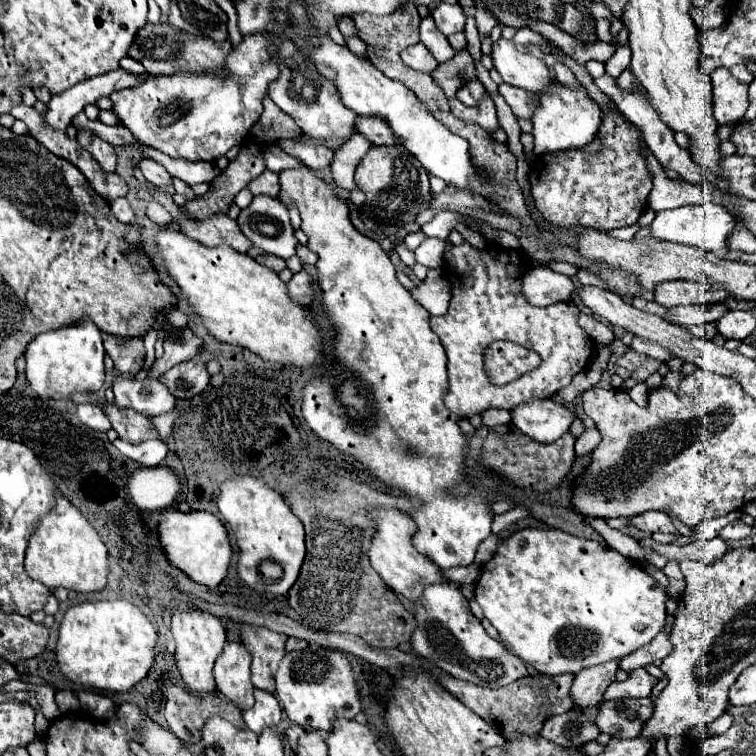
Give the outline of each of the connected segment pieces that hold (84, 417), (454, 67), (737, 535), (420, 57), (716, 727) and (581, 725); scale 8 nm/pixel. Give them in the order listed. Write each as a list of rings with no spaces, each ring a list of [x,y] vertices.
[[[91,403],[77,405],[77,417],[79,417],[79,421],[83,425],[87,425],[87,427],[91,427],[95,431],[107,431],[111,427],[107,415],[99,407],[95,407]]]
[[[467,49],[455,53],[455,57],[447,63],[441,63],[435,73],[431,73],[433,79],[443,87],[447,99],[453,99],[457,89],[469,81],[469,79],[475,79],[475,63],[473,63],[473,57],[469,55]]]
[[[737,519],[737,521],[729,523],[727,527],[723,527],[721,533],[719,533],[719,537],[725,539],[725,541],[739,541],[739,539],[745,539],[749,533],[751,533],[751,527]]]
[[[417,43],[413,47],[407,47],[403,53],[401,53],[401,59],[407,67],[415,69],[415,71],[421,71],[421,73],[429,73],[433,71],[433,67],[437,67],[439,63],[433,59],[433,55],[427,51],[427,47],[423,43]]]
[[[725,712],[719,718],[717,718],[713,723],[711,723],[711,729],[717,733],[717,735],[721,735],[725,733],[733,723],[732,716]]]
[[[571,709],[567,713],[547,719],[541,729],[541,735],[545,739],[553,741],[555,745],[577,747],[577,745],[585,745],[589,741],[595,741],[599,737],[599,731],[597,731],[595,723],[591,723],[587,719],[585,711]]]

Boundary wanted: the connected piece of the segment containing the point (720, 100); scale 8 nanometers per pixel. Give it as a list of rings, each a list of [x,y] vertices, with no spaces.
[[[717,69],[711,73],[711,95],[715,119],[719,125],[735,125],[745,117],[749,107],[747,85],[733,79],[727,69]]]

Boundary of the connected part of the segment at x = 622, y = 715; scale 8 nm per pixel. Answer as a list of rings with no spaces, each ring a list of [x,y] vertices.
[[[615,699],[603,701],[595,719],[601,733],[615,739],[633,739],[641,733],[643,723],[653,713],[651,699]]]

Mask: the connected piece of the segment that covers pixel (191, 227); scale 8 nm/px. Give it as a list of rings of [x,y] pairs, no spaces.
[[[213,215],[205,221],[193,221],[189,217],[183,217],[183,231],[191,239],[197,239],[197,243],[207,247],[229,245],[239,253],[247,253],[251,249],[249,239],[241,235],[239,225],[227,215]]]

